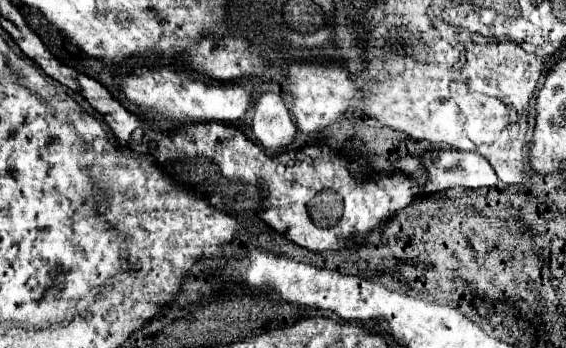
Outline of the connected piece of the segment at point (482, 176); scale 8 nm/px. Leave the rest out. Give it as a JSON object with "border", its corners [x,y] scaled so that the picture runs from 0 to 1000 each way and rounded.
{"border":[[[776,431],[758,443],[765,443],[765,454],[754,460],[754,523],[765,534],[765,546],[783,546],[797,534],[850,540],[878,529],[878,500],[871,477],[843,437]]]}

